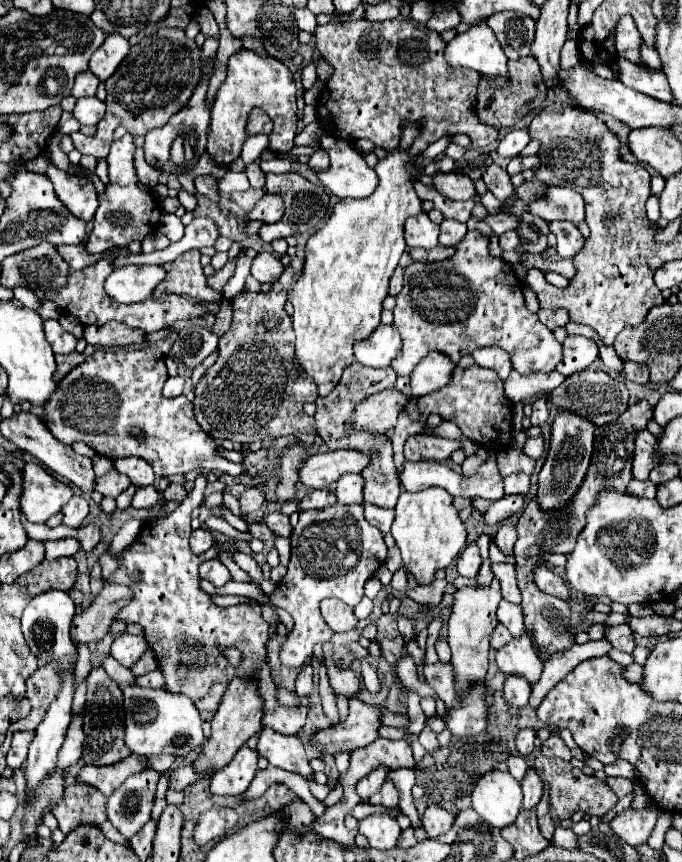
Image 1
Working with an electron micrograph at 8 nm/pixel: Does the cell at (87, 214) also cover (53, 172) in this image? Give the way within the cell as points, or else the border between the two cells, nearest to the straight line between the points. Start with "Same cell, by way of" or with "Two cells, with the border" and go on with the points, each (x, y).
Same cell, by way of (87, 212)

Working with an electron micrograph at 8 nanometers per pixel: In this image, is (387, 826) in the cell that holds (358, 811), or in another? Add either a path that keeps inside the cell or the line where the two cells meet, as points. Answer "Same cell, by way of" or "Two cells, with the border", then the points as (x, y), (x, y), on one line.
Two cells, with the border (359, 820), (362, 820), (363, 818), (366, 818), (367, 816), (370, 816), (374, 813), (385, 813), (396, 817)

